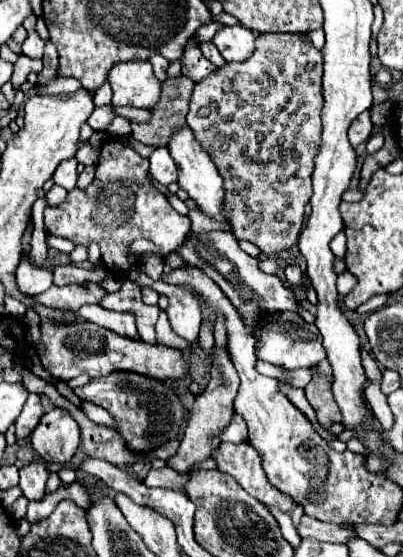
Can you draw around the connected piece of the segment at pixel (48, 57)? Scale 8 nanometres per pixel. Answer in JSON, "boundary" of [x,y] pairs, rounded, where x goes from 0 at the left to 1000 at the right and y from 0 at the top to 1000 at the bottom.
{"boundary":[[[114,74],[104,110],[109,110],[109,124],[94,131],[94,153],[114,153],[144,138],[144,95],[129,74]]]}

